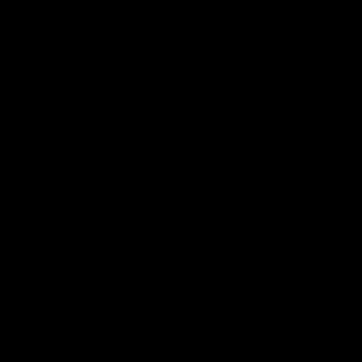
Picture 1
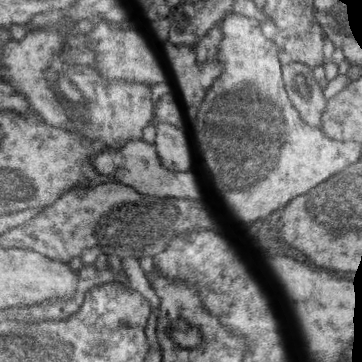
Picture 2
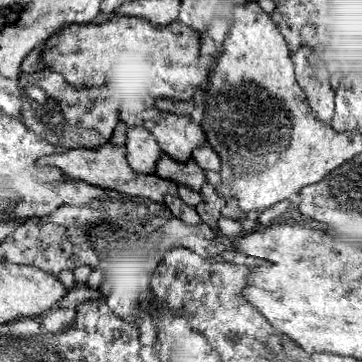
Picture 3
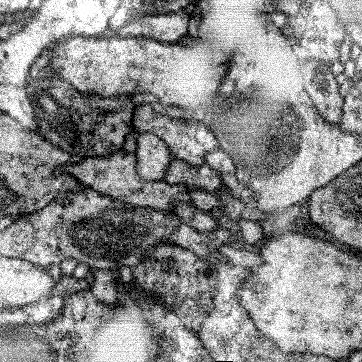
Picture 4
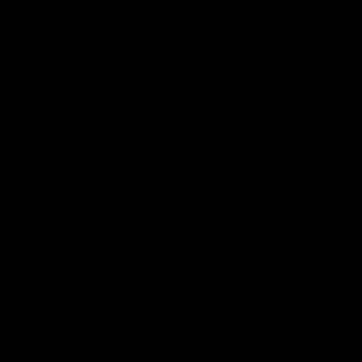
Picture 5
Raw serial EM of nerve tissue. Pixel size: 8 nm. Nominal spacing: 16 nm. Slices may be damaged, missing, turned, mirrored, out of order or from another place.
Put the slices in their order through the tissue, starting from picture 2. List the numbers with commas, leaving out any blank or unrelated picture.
2, 4, 3

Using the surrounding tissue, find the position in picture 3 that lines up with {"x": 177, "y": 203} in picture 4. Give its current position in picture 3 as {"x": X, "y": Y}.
{"x": 169, "y": 196}

